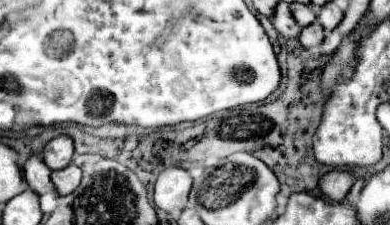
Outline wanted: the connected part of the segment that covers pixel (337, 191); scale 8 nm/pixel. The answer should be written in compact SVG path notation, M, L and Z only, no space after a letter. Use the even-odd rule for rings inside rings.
M331 171L331 173L325 173L321 179L319 179L319 189L323 195L327 195L331 201L339 203L345 199L347 191L351 189L353 185L353 175L347 173L347 171Z

